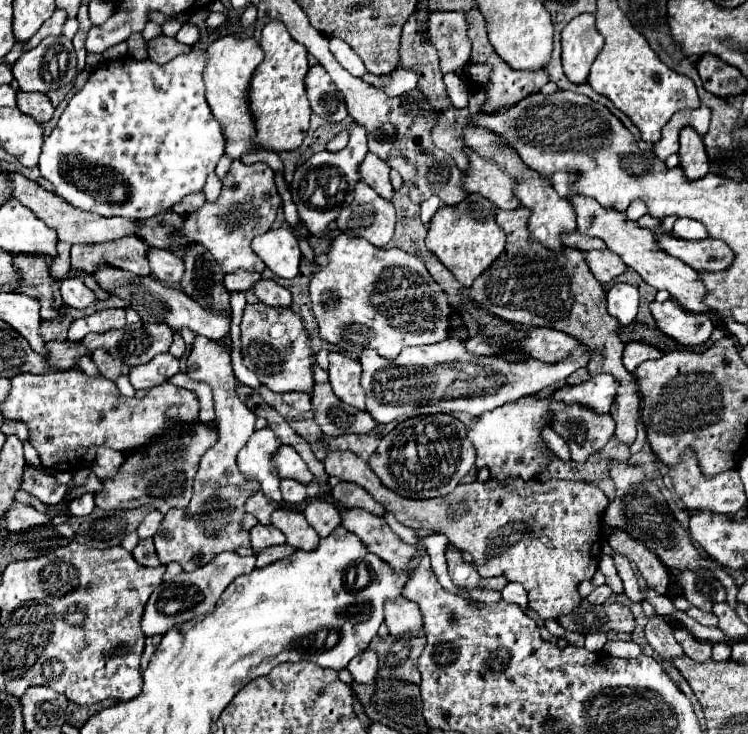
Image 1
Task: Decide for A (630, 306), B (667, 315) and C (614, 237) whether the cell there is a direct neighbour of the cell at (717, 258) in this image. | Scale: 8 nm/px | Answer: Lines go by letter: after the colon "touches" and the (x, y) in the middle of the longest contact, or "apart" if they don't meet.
A: apart
B: apart
C: touches (672, 254)

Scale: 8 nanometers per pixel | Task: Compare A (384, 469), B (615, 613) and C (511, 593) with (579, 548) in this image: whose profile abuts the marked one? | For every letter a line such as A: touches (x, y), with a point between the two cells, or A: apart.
A: touches (401, 494)
B: touches (570, 611)
C: touches (524, 590)

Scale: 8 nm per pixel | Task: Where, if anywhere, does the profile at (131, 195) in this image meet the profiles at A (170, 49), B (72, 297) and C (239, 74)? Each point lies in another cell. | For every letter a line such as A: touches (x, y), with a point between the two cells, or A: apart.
A: touches (169, 60)
B: apart
C: touches (208, 103)

